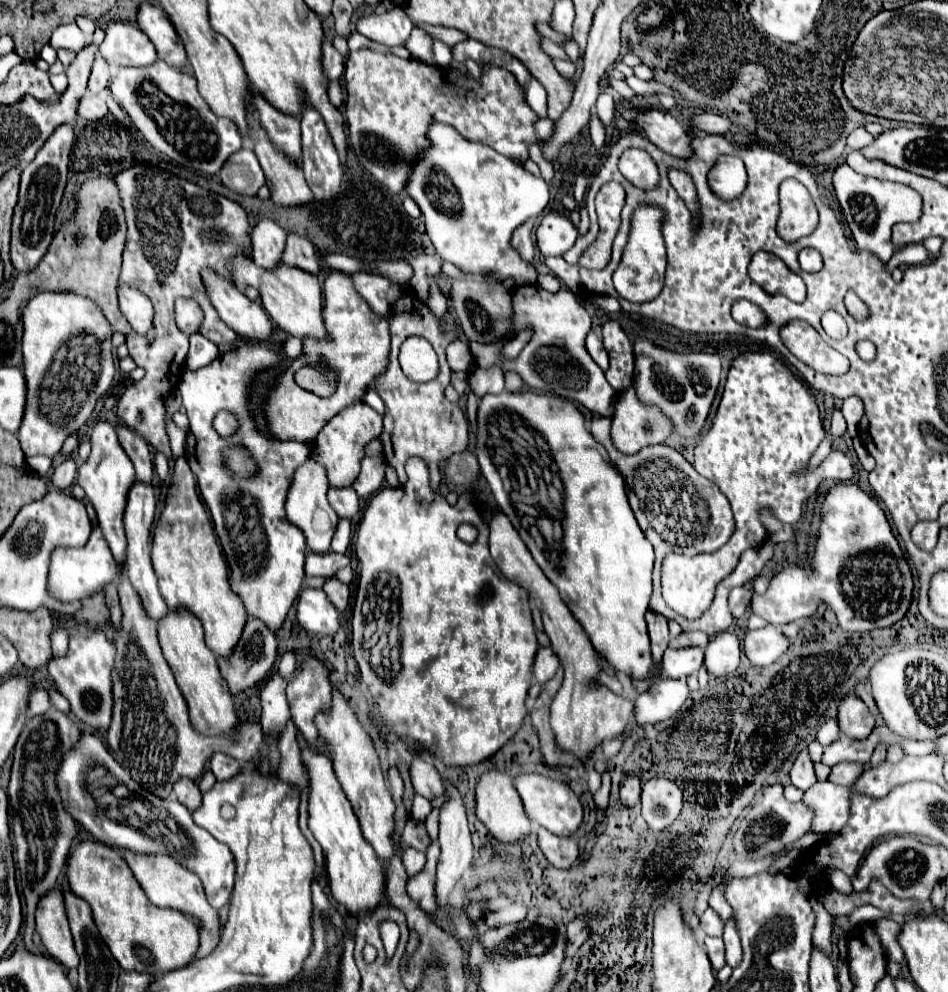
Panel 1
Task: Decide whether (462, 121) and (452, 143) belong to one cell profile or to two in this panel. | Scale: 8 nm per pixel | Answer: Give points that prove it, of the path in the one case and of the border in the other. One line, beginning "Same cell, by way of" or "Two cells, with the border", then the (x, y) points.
Two cells, with the border (426, 151), (430, 146), (427, 133), (434, 122), (451, 125), (453, 129), (459, 132), (461, 137), (467, 138), (467, 141), (483, 144)

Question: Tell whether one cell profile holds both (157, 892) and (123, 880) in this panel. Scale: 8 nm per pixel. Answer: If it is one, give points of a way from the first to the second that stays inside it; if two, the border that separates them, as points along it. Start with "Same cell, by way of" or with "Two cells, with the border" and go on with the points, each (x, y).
Two cells, with the border (122, 853), (123, 859), (129, 865), (129, 869), (133, 872), (135, 879), (143, 888), (151, 903), (157, 905), (157, 907), (177, 909), (178, 911)

